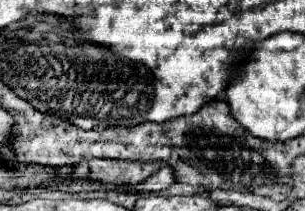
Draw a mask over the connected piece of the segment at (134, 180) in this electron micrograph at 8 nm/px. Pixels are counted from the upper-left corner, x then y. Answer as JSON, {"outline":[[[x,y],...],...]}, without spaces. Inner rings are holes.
{"outline":[[[103,158],[90,159],[90,174],[92,180],[102,180],[108,190],[118,190],[123,186],[130,186],[144,181],[148,176],[157,172],[164,163],[141,163],[127,160],[110,160]]]}

